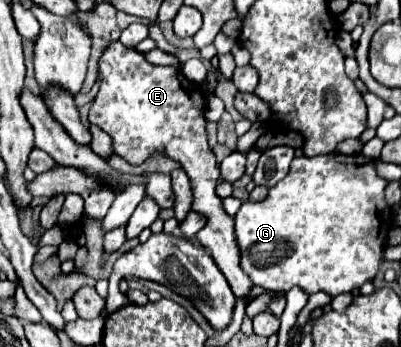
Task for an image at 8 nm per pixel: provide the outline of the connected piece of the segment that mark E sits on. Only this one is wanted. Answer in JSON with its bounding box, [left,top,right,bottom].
[89,40,251,298]

